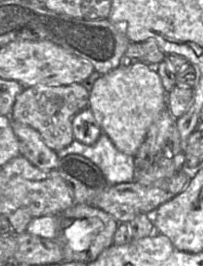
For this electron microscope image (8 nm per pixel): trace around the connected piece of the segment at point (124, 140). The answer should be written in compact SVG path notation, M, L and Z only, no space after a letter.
M144 61L122 63L119 67L102 75L90 91L89 108L94 113L102 132L113 142L115 147L130 156L135 157L145 140L148 129L159 113L167 107L167 92L156 68Z

